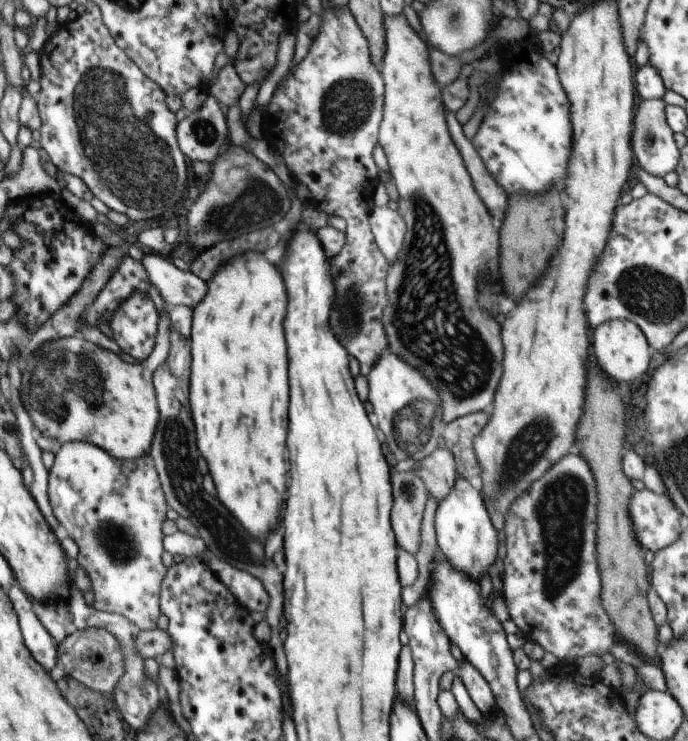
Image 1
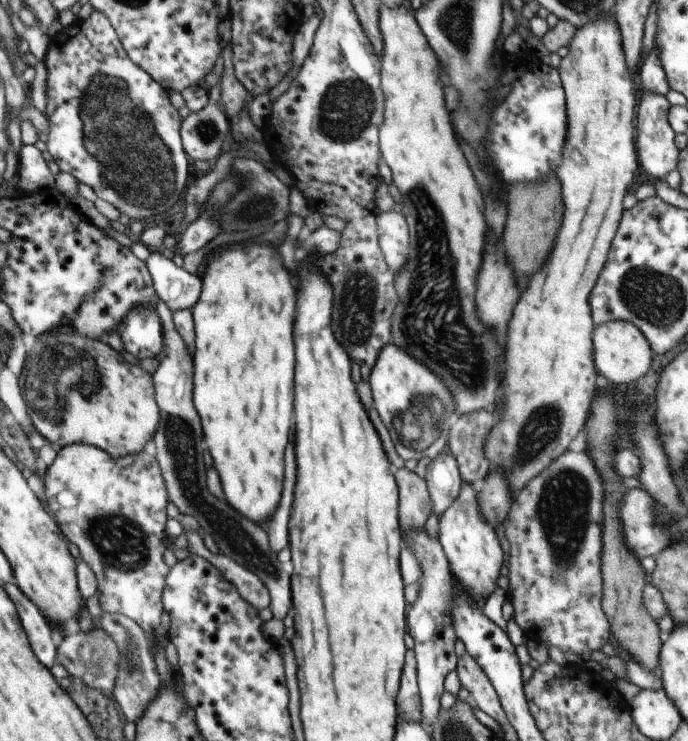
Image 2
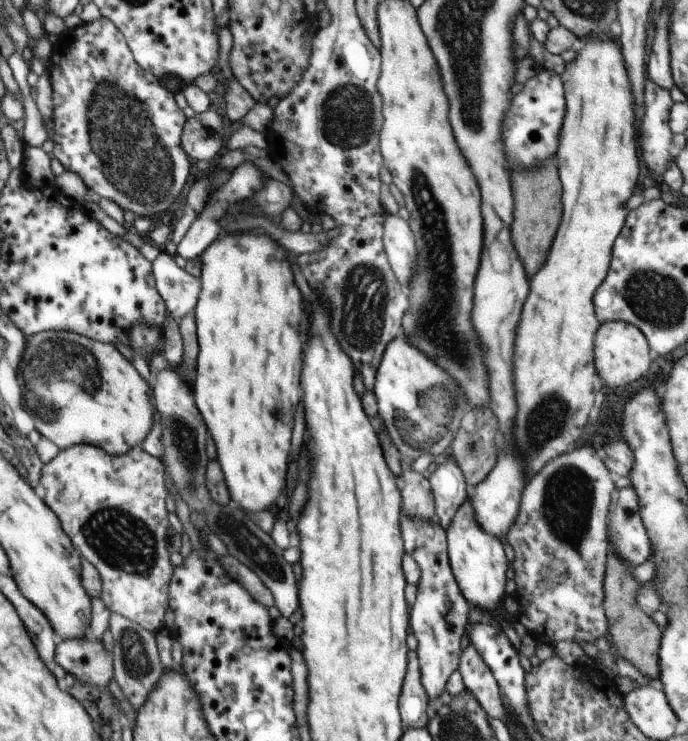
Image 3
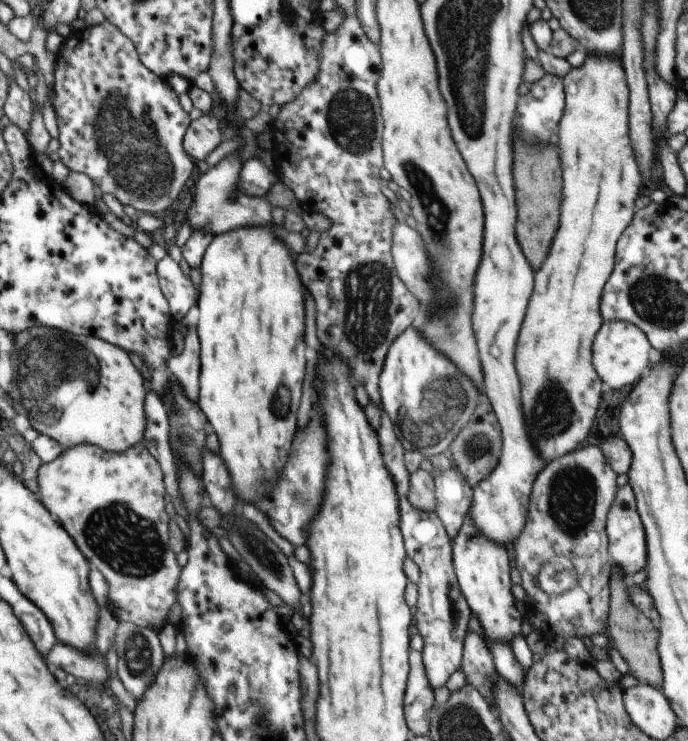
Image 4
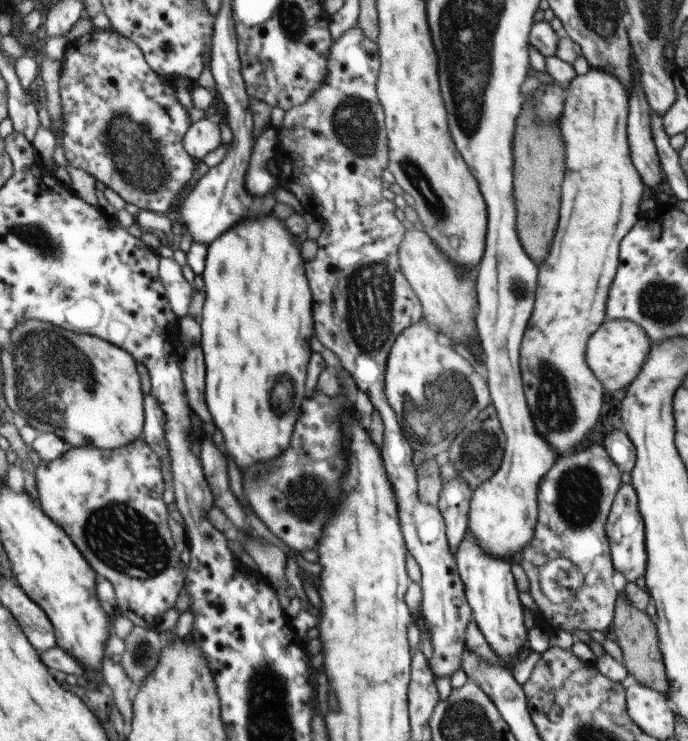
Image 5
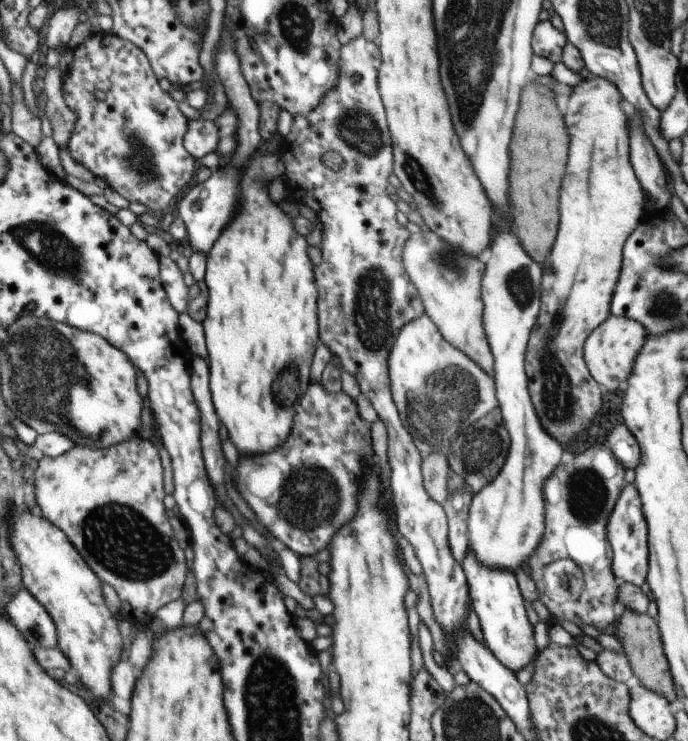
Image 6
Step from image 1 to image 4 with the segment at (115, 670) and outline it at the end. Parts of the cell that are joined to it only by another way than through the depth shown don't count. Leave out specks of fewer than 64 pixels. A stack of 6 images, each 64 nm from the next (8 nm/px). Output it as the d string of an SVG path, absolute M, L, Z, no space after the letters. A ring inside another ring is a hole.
M57 642L51 652L52 656L48 656L48 660L58 668L62 668L66 674L90 680L91 684L105 686L108 668L102 658L104 654L100 650L97 650L96 654L86 654L72 646Z

